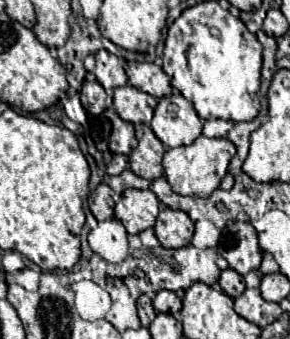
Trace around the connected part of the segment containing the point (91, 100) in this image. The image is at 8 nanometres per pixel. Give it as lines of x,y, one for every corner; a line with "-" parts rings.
86,81
82,85
82,105
88,113
92,115
100,115
104,109
108,109
112,105
112,97
106,93
106,89
98,83
98,81

